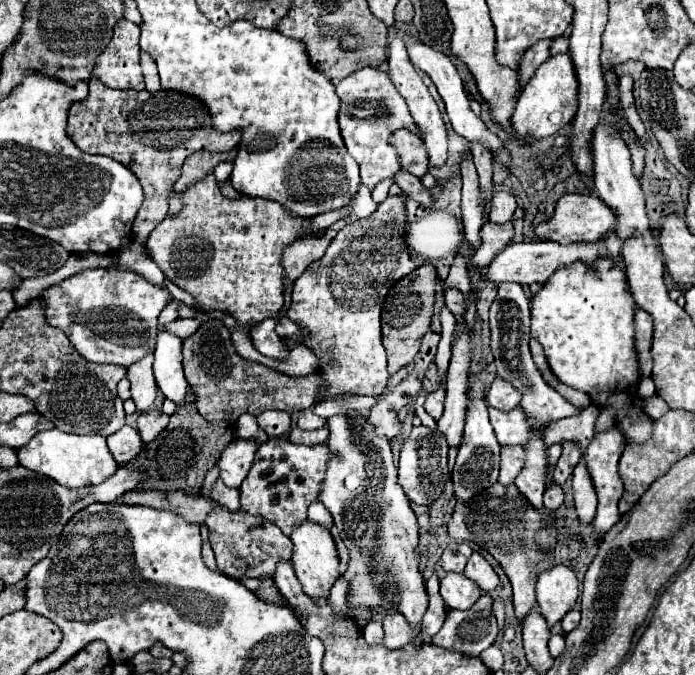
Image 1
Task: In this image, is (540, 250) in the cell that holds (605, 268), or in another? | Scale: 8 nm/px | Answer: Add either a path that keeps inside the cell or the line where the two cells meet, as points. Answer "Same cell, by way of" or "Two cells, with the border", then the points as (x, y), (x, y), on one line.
Two cells, with the border (553, 274), (559, 267), (570, 265), (577, 261), (593, 264), (598, 259), (600, 247)

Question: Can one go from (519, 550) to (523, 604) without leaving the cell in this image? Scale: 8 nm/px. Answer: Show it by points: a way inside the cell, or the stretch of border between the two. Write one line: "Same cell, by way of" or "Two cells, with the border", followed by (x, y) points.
Same cell, by way of (522, 577)

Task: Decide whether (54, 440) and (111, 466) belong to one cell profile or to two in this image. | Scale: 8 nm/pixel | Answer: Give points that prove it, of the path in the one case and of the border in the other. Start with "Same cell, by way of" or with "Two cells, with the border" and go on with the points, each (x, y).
Same cell, by way of (109, 460)

